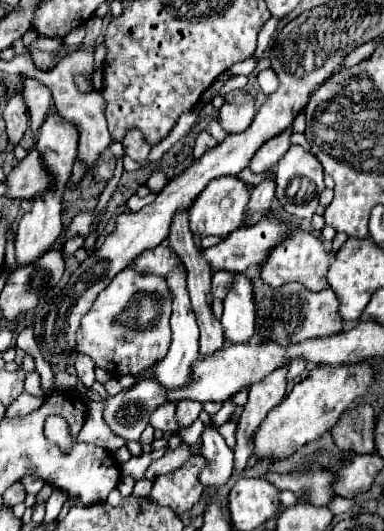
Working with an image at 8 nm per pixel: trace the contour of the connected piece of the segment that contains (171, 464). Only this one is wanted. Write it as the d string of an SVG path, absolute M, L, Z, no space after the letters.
M182 442L178 448L168 450L160 460L154 460L154 462L148 466L148 470L146 470L146 478L148 478L148 480L154 480L154 478L160 476L160 474L176 472L178 468L182 468L182 464L184 464L190 456L194 456L194 454L190 452L190 446L188 446L186 442Z

